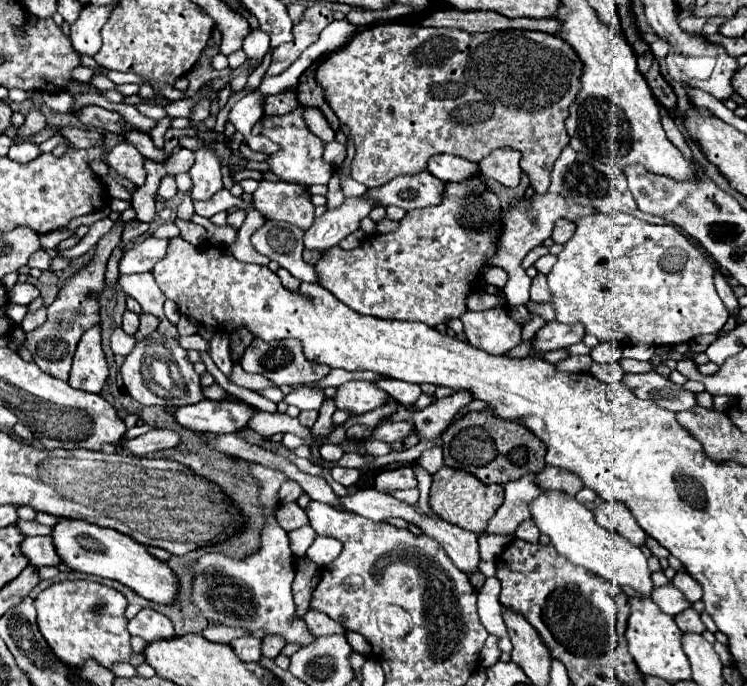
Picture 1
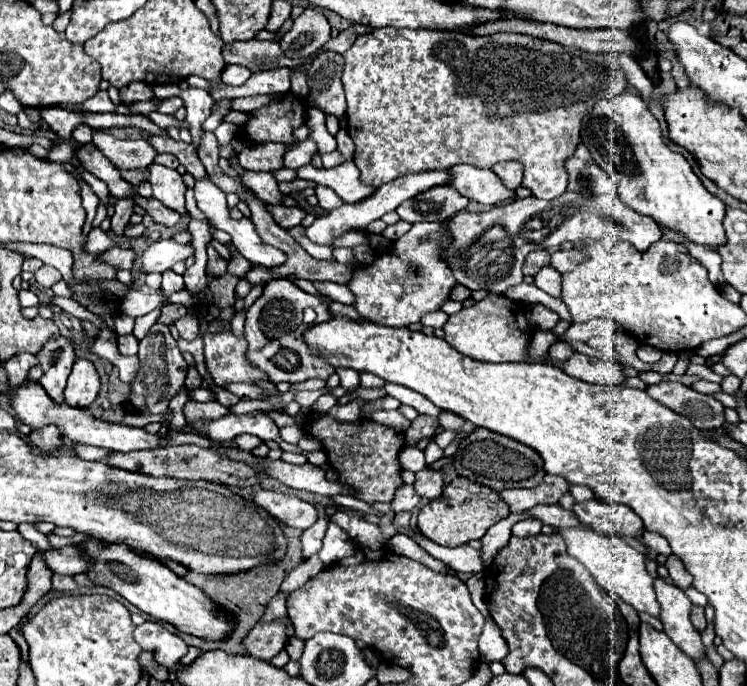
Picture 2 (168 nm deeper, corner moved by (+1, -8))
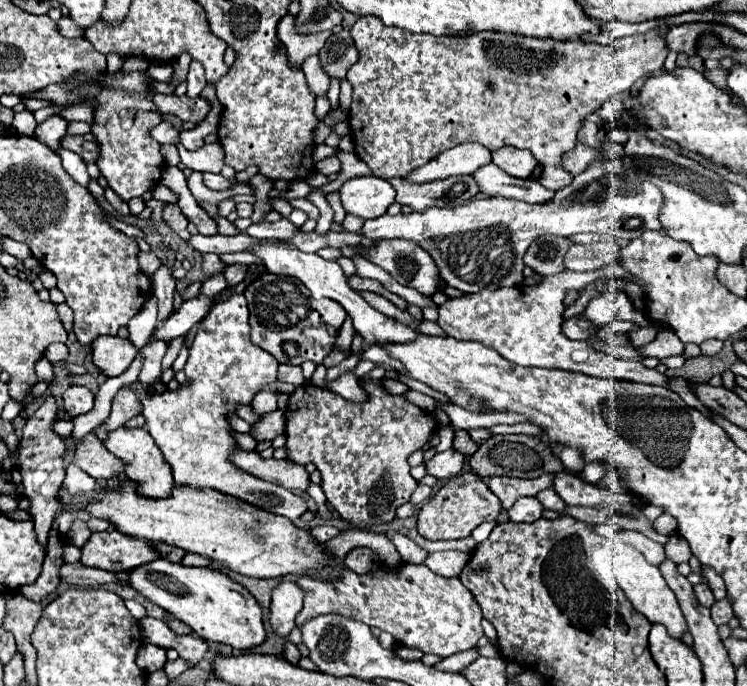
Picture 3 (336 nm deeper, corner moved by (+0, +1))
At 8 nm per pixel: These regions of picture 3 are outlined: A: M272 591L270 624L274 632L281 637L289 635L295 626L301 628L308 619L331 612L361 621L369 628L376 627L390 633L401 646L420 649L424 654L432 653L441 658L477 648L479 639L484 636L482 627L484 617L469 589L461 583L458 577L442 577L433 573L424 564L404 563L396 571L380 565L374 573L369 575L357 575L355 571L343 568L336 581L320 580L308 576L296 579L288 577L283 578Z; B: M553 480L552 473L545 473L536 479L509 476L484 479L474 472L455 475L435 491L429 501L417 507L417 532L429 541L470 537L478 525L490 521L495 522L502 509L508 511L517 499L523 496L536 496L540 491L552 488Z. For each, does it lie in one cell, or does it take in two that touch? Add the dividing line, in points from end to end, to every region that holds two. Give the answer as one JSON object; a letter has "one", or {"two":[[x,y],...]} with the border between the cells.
{"A":{"two":[[296,579],[297,584],[303,591],[303,604],[295,617],[296,625]]},"B":{"two":[[485,479],[488,488],[496,496],[502,508]]}}

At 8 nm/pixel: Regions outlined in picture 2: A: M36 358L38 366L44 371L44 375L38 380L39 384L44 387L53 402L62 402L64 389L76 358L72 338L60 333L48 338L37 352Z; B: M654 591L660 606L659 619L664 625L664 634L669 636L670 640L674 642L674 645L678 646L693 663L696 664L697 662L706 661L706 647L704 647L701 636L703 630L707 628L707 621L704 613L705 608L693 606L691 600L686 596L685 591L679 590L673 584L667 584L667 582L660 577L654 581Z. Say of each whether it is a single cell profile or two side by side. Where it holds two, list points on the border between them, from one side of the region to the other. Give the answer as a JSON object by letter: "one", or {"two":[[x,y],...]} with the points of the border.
{"A":"one","B":{"two":[[693,606],[689,611],[689,622],[700,633]]}}

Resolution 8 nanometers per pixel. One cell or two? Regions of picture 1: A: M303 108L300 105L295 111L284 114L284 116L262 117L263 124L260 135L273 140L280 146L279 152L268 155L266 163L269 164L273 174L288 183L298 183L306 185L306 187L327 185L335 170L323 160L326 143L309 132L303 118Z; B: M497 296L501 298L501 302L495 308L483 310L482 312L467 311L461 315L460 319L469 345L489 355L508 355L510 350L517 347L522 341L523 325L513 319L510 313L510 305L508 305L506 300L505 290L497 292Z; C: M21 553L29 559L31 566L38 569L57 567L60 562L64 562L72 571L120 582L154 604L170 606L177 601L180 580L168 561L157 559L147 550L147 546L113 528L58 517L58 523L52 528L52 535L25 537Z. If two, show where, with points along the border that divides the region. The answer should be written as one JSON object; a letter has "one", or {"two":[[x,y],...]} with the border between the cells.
{"A":"one","B":"one","C":{"two":[[52,535],[56,552],[62,561]]}}

